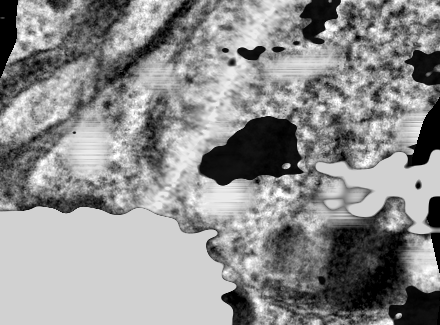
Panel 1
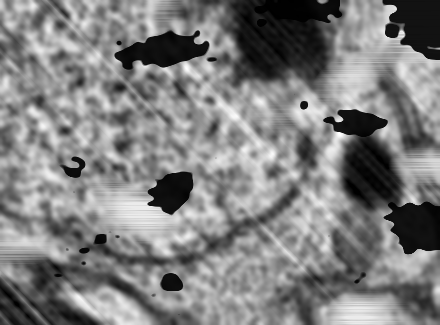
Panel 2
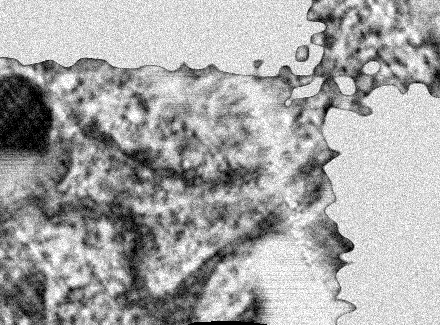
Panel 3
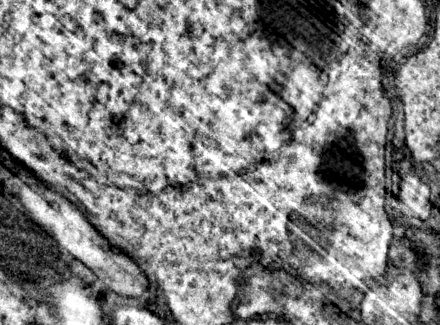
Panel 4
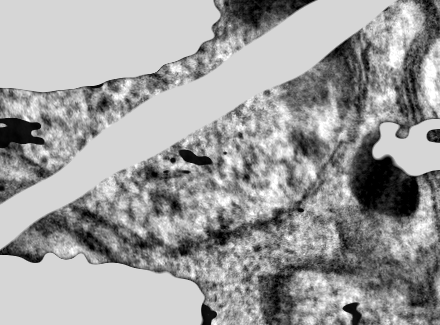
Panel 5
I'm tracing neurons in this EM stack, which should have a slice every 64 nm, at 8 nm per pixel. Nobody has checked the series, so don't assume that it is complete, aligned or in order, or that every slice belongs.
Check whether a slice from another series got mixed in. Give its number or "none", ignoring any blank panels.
none

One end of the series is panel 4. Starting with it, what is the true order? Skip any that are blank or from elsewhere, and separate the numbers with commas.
4, 2, 5, 1, 3

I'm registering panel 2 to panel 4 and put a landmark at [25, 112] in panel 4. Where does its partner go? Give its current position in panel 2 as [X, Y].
[52, 218]

